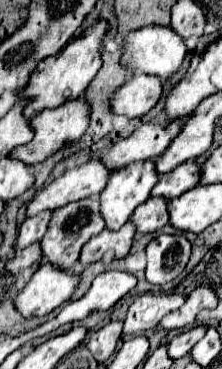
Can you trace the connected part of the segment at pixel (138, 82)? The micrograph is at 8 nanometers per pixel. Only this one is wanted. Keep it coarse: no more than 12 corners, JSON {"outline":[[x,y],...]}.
{"outline":[[134,73],[110,95],[110,111],[146,115],[162,95],[158,77]]}

